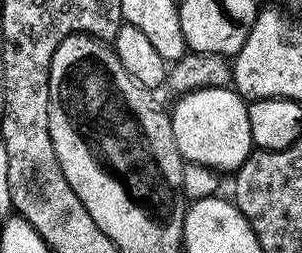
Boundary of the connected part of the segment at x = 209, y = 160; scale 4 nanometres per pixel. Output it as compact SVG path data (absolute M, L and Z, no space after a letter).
M209 86L206 90L193 90L189 94L180 95L177 103L171 106L173 120L173 135L175 144L179 148L185 162L194 162L210 166L218 172L236 172L253 153L255 145L251 134L251 125L248 119L248 105L236 90L224 86Z

